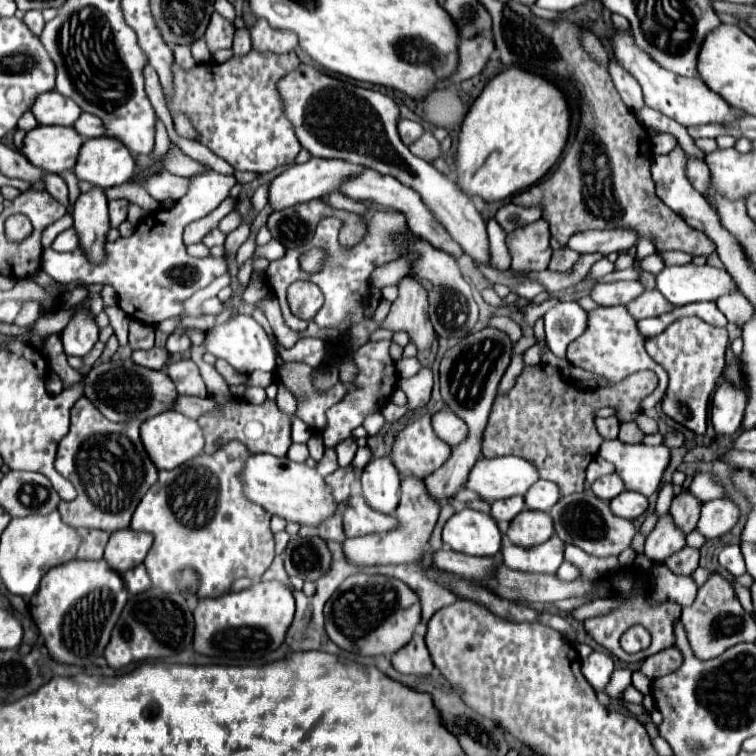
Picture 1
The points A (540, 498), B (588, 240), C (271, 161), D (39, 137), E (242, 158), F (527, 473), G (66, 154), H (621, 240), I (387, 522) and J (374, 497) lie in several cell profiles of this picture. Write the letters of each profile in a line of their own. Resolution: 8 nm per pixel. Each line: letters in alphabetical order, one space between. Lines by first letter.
A
B H
C E
D G
F
I
J

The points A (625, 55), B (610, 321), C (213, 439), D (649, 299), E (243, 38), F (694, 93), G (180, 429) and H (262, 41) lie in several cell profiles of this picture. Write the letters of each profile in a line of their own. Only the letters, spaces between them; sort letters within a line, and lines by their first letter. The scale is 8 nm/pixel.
A F
B
C
D
E
G
H

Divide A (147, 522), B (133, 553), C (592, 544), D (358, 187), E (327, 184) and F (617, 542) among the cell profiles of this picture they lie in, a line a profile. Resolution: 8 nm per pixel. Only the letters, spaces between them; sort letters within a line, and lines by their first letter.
A
B
C F
D
E

